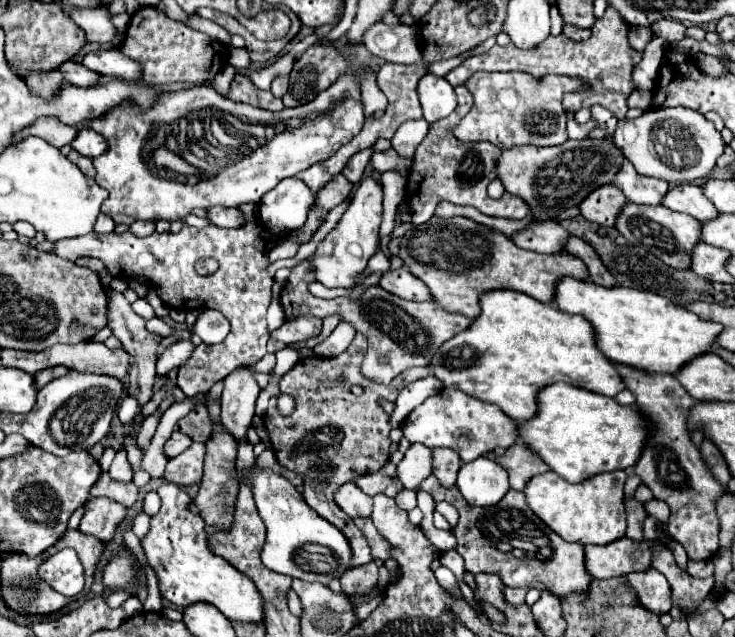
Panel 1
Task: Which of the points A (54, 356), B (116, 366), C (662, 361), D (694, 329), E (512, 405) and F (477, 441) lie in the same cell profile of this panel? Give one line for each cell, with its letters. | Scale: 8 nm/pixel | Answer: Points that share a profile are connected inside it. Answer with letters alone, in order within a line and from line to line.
A B
C D
E
F

